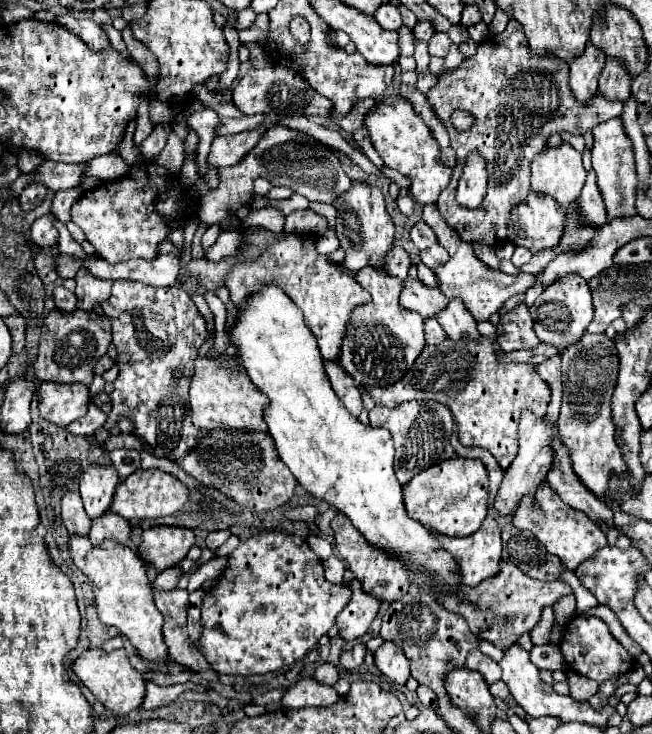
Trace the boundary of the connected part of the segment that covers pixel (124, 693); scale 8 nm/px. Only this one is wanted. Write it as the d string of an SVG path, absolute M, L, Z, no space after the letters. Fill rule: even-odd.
M86 649L74 663L72 663L72 671L76 673L76 677L82 681L82 685L86 685L92 695L114 715L124 717L126 713L134 711L140 707L140 703L144 701L144 693L146 693L146 683L144 677L130 665L128 655L124 649L106 653L104 649Z

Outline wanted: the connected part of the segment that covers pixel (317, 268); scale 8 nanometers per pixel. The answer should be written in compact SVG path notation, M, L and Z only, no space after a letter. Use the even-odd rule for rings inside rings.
M280 235L274 245L260 257L260 261L236 265L226 277L226 287L230 289L232 303L242 309L246 299L260 291L264 285L278 285L304 313L304 321L318 339L320 353L326 361L338 363L338 351L346 335L346 325L354 307L370 301L370 295L358 285L352 275L340 273L336 265L328 261L326 255L318 255L314 245L306 245L306 235Z

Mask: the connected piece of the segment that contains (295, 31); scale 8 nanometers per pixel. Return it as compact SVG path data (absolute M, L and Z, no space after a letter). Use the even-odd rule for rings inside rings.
M294 17L294 19L292 19L292 23L290 23L290 32L298 39L299 43L304 44L304 41L307 43L310 40L310 25L308 25L308 21L302 19L302 17Z

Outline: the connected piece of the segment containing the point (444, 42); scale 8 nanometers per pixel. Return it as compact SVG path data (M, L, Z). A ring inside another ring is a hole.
M434 33L434 37L428 41L428 53L432 57L444 57L450 49L450 39L446 33Z

